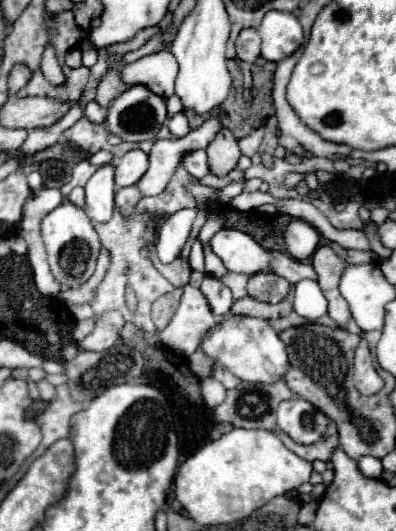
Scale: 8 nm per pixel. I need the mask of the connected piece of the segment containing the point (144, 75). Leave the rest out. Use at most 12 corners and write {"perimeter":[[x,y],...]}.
{"perimeter":[[160,50],[120,70],[124,86],[174,94],[178,62]]}

